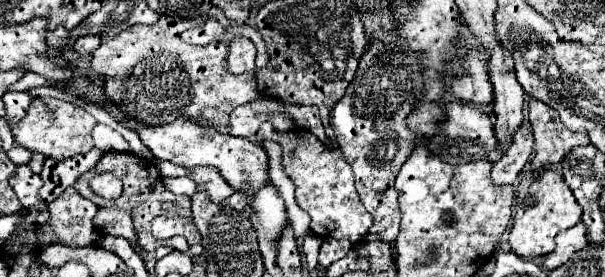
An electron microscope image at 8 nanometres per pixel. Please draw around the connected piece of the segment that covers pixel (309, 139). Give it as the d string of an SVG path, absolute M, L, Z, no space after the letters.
M271 123L261 125L255 141L275 141L277 145L281 145L283 169L287 177L295 183L297 205L311 215L311 231L315 235L333 239L347 237L353 245L367 235L369 227L373 225L373 217L359 201L359 195L355 191L354 173L339 149L329 151L321 147L319 139L305 129L295 129L289 131L289 135L281 135L279 131L273 131Z

